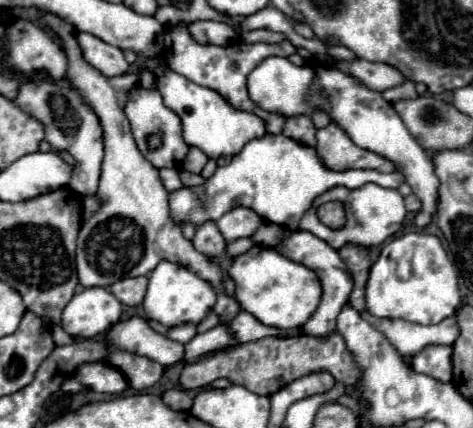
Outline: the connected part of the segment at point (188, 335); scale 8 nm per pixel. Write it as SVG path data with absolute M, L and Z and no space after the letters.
M180 324L180 326L174 326L166 332L166 336L170 340L176 340L180 344L186 344L188 340L192 340L192 336L196 334L196 326L194 324Z

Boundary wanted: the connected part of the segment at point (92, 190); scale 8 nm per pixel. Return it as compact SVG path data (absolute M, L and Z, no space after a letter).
M4 68L4 76L20 80L18 96L14 98L14 104L24 110L28 116L36 118L44 126L46 140L56 150L66 150L76 158L76 166L70 178L70 188L82 196L96 194L98 180L100 180L100 166L104 158L104 138L102 138L102 126L96 116L96 112L84 102L84 98L78 94L78 90L72 88L72 82L68 78L52 80L46 74L34 72L30 76L14 72L10 68Z

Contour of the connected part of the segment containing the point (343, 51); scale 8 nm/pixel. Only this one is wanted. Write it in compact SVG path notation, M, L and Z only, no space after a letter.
M328 46L328 54L336 60L356 60L356 54L344 46Z

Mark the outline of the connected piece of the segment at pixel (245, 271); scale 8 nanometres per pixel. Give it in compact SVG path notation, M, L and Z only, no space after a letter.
M254 246L246 254L234 258L228 276L236 282L236 300L246 312L252 312L262 324L274 328L304 326L320 304L322 288L316 272L288 260L274 248Z

